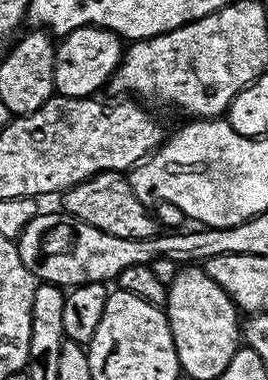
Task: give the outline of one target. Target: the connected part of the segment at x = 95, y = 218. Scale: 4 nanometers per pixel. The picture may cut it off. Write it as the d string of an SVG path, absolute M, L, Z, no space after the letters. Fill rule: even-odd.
M113 170L92 176L80 184L71 186L61 195L60 201L62 201L61 209L65 213L71 214L84 224L92 224L92 228L100 228L100 232L125 238L155 237L155 215L148 209L147 203L141 202L136 192L132 192L130 179L125 173Z

